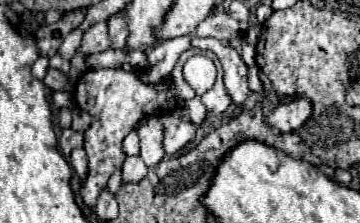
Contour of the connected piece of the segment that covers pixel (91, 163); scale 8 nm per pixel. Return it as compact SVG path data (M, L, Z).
M188 49L180 55L174 71L172 71L172 77L176 77L176 85L174 83L156 83L156 85L150 85L150 83L142 83L140 81L140 75L138 71L122 71L122 69L88 69L76 83L76 93L74 93L74 101L76 105L80 107L80 111L86 111L88 115L94 117L92 125L84 131L84 149L88 153L88 175L86 179L82 181L82 187L80 187L80 195L84 199L84 203L88 207L94 207L102 189L106 189L108 185L108 179L114 171L120 169L120 165L124 163L124 153L122 153L122 139L136 129L138 121L142 117L148 117L148 115L156 115L158 111L160 113L166 113L170 109L176 107L178 99L192 99L196 97L194 89L184 81L182 77L182 67L184 63L192 57L192 55L206 55L214 61L214 65L218 67L218 77L216 77L216 83L212 89L208 89L200 99L202 103L206 105L206 109L214 115L222 115L228 105L232 103L230 101L230 95L226 93L226 87L224 87L224 73L222 73L222 65L218 61L218 57L212 53L212 51L206 51L206 49Z

